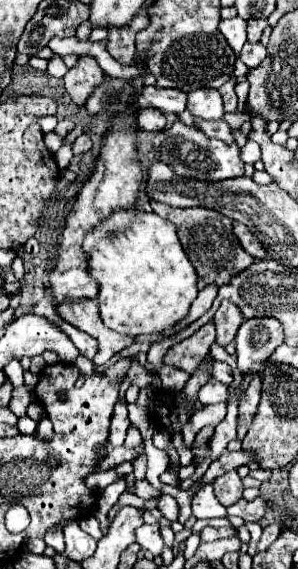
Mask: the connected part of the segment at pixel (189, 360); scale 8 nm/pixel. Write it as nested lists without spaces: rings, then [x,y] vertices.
[[[210,319],[190,339],[182,341],[180,345],[174,345],[164,355],[164,363],[172,365],[176,369],[182,369],[186,373],[194,373],[196,367],[198,367],[198,363],[208,355],[210,345],[214,341],[216,341],[216,329],[214,329],[214,321]]]

